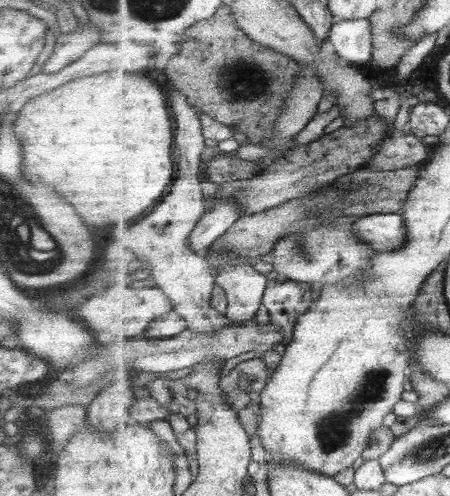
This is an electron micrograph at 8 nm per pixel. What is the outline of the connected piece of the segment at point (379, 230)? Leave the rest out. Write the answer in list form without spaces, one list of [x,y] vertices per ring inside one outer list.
[[[374,213],[349,222],[353,225],[353,232],[377,252],[401,249],[406,242],[407,230],[400,213]]]

